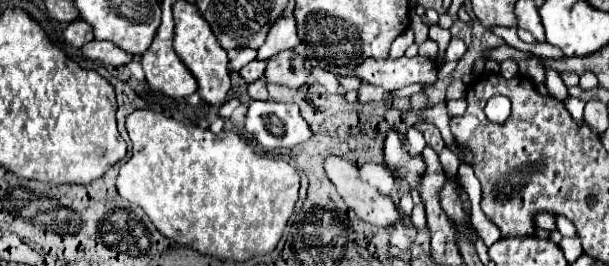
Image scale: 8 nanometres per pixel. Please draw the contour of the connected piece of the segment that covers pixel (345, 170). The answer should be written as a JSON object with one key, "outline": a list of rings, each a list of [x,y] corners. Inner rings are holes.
{"outline":[[[328,157],[324,169],[344,203],[362,221],[386,229],[404,219],[404,213],[390,197],[380,195],[372,185],[360,179],[358,167],[354,163],[348,163],[340,157]]]}

